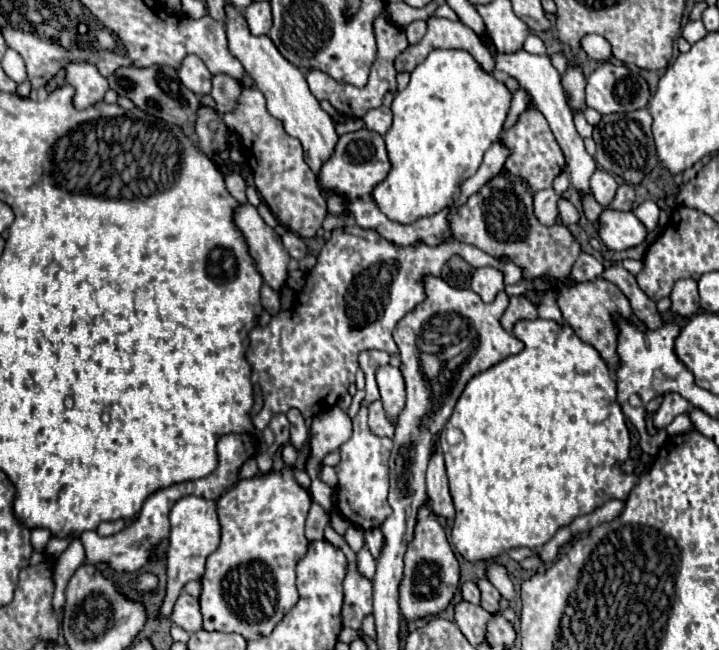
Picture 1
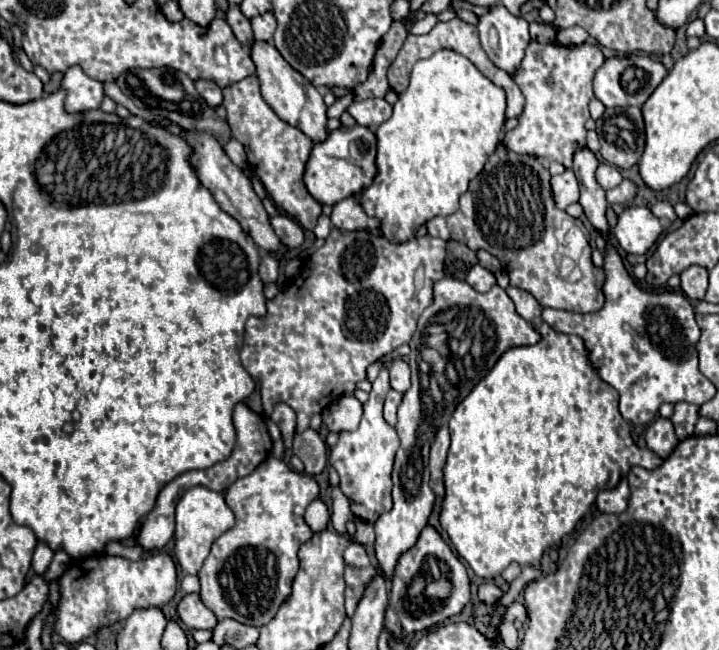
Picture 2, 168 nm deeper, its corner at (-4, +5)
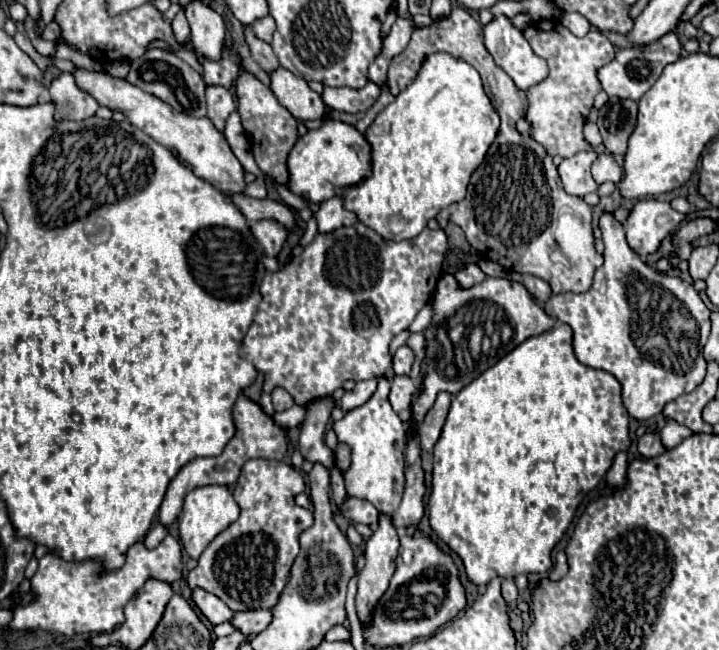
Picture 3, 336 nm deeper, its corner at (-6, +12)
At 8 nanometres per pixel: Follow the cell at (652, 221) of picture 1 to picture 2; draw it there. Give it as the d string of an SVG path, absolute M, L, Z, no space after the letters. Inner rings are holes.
M660 201L660 203L654 203L652 207L650 207L650 211L658 217L658 219L670 219L670 221L674 221L676 219L676 215L674 215L674 209L672 209L672 205L668 203L668 201Z

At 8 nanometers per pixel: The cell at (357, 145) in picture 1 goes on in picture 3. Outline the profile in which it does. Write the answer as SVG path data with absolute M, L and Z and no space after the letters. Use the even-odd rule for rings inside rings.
M328 120L296 140L294 148L288 152L286 166L288 190L308 202L320 204L334 196L334 188L348 188L370 176L370 144L366 144L366 138L354 126L340 120Z

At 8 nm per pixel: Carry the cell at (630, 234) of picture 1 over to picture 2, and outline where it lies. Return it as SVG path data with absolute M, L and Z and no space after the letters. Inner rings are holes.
M626 207L618 215L618 223L612 229L616 243L626 251L634 255L646 253L658 235L662 233L660 221L650 213L648 207Z

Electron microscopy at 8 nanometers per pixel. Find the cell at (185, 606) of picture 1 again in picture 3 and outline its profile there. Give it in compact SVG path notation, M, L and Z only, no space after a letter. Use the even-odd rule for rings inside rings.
M194 588L192 592L192 600L196 602L196 606L200 608L200 612L216 626L216 624L222 624L222 622L230 622L234 612L214 594L202 590L202 588Z

